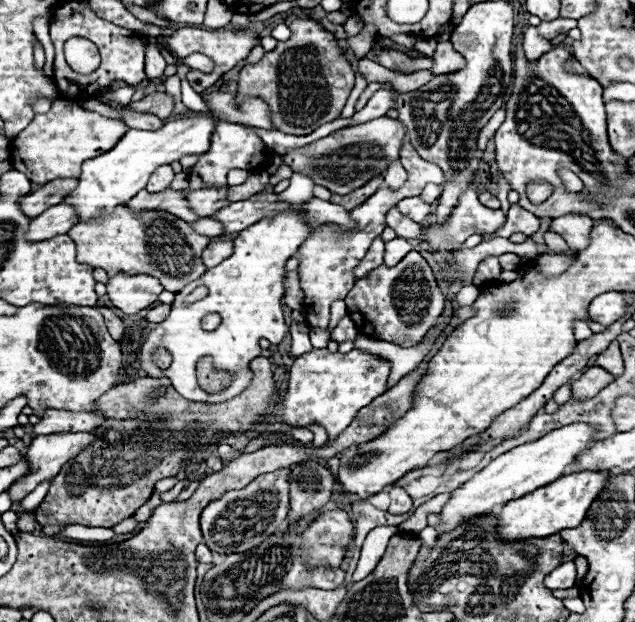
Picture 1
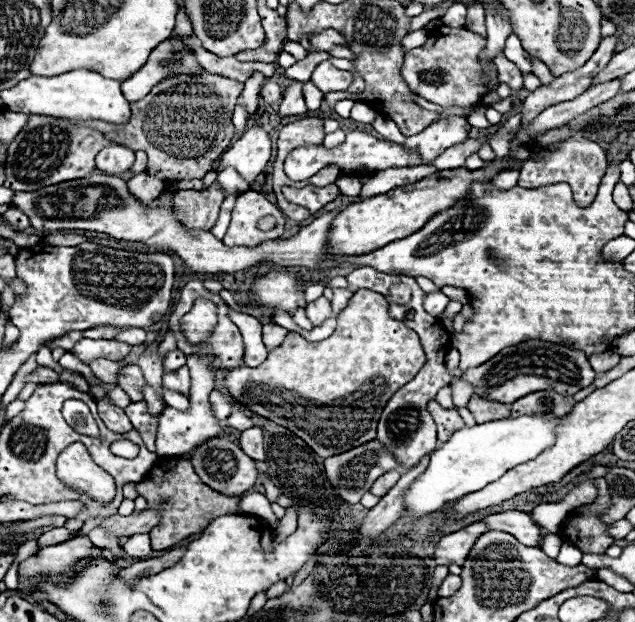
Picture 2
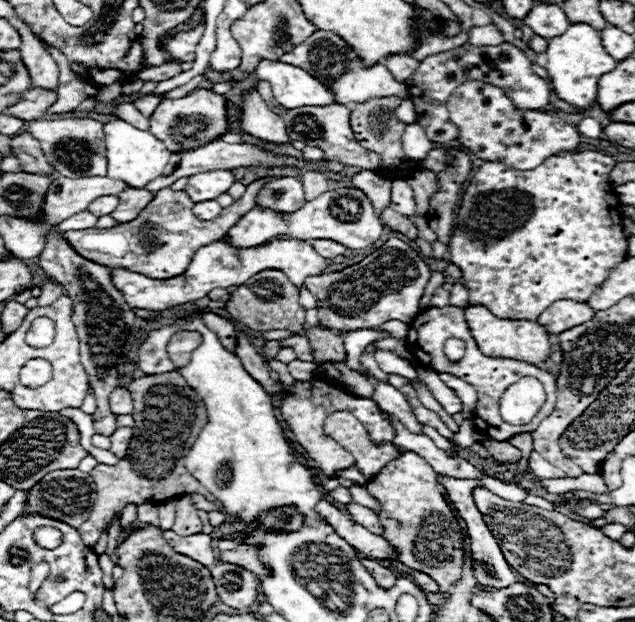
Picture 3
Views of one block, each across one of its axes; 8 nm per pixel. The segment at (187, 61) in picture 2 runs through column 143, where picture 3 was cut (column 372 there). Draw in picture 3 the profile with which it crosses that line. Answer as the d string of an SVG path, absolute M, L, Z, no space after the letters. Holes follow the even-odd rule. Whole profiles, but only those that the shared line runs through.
M318 30L314 32L308 40L292 48L290 52L282 54L278 58L280 62L304 68L308 74L316 76L324 84L328 84L334 94L338 104L352 104L352 102L366 102L370 98L384 98L384 96L398 96L398 98L408 98L408 86L400 84L394 80L394 76L388 72L384 64L376 64L372 68L362 68L360 58L354 54L354 50L334 32L324 32Z

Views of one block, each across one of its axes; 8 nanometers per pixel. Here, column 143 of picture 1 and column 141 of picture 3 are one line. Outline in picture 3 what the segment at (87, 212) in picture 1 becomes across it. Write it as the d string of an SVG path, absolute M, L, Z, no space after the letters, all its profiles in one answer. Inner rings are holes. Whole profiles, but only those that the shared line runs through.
M120 118L104 124L104 144L108 158L108 178L122 180L130 188L138 190L146 188L148 182L160 178L170 160L170 152L156 136L152 136L148 130L138 130Z

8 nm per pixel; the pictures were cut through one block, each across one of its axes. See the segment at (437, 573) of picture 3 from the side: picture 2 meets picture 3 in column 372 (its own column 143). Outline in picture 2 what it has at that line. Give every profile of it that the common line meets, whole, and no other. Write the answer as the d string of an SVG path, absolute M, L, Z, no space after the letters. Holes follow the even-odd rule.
M162 456L156 460L154 468L136 482L138 496L144 496L148 508L156 508L160 522L150 530L152 550L168 550L184 538L202 532L214 518L224 514L240 514L242 496L226 496L222 492L206 486L194 472L192 464L184 456Z

